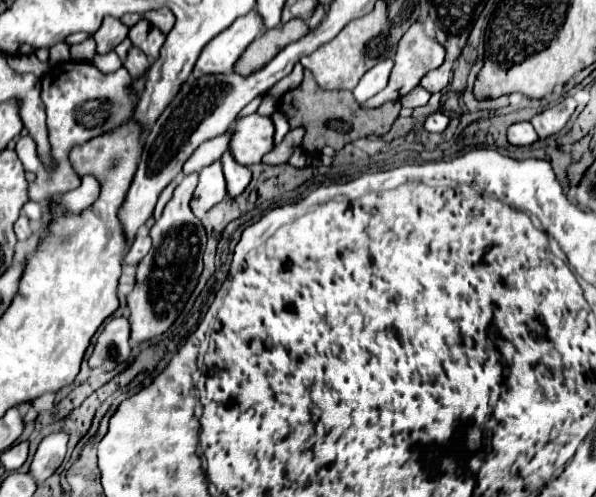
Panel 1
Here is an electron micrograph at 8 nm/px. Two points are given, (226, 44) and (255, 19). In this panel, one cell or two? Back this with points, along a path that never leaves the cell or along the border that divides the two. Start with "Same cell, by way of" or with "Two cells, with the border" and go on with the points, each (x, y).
Same cell, by way of (227, 45)

